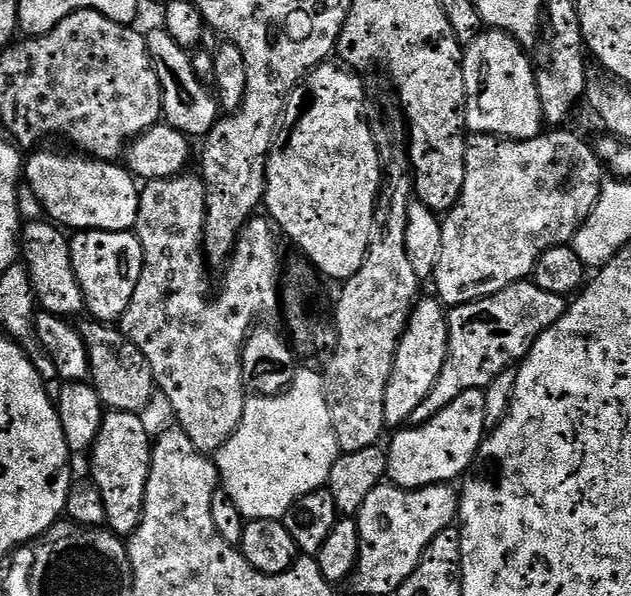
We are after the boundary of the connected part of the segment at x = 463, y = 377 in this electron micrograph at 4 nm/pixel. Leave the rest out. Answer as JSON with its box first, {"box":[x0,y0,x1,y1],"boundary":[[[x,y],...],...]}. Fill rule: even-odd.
{"box":[410,296,527,426],"boundary":[[[486,296],[483,300],[475,300],[472,304],[461,304],[450,309],[447,317],[447,329],[449,330],[449,346],[447,347],[447,361],[441,370],[441,374],[434,384],[433,390],[421,402],[419,406],[412,412],[410,423],[418,426],[429,422],[441,410],[445,410],[445,406],[449,406],[449,402],[453,402],[465,390],[490,389],[490,384],[506,370],[507,367],[518,365],[519,352],[525,350],[523,348],[523,334],[527,336],[527,332],[523,332],[523,328],[509,328],[509,316],[493,316],[493,298]]]}

